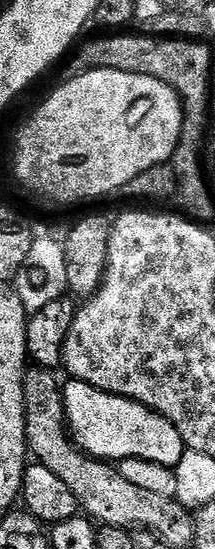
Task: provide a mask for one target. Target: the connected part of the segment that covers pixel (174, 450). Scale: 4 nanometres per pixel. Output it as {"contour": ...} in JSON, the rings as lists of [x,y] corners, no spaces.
{"contour":[[[68,379],[68,384],[62,385],[64,410],[66,423],[69,425],[70,435],[75,444],[89,456],[108,462],[128,460],[133,456],[147,460],[153,460],[158,464],[164,464],[167,468],[176,469],[185,451],[185,445],[181,434],[167,420],[164,420],[158,412],[152,412],[144,404],[130,400],[124,396],[114,396],[108,392],[102,392],[92,384],[86,384],[84,380]]]}

